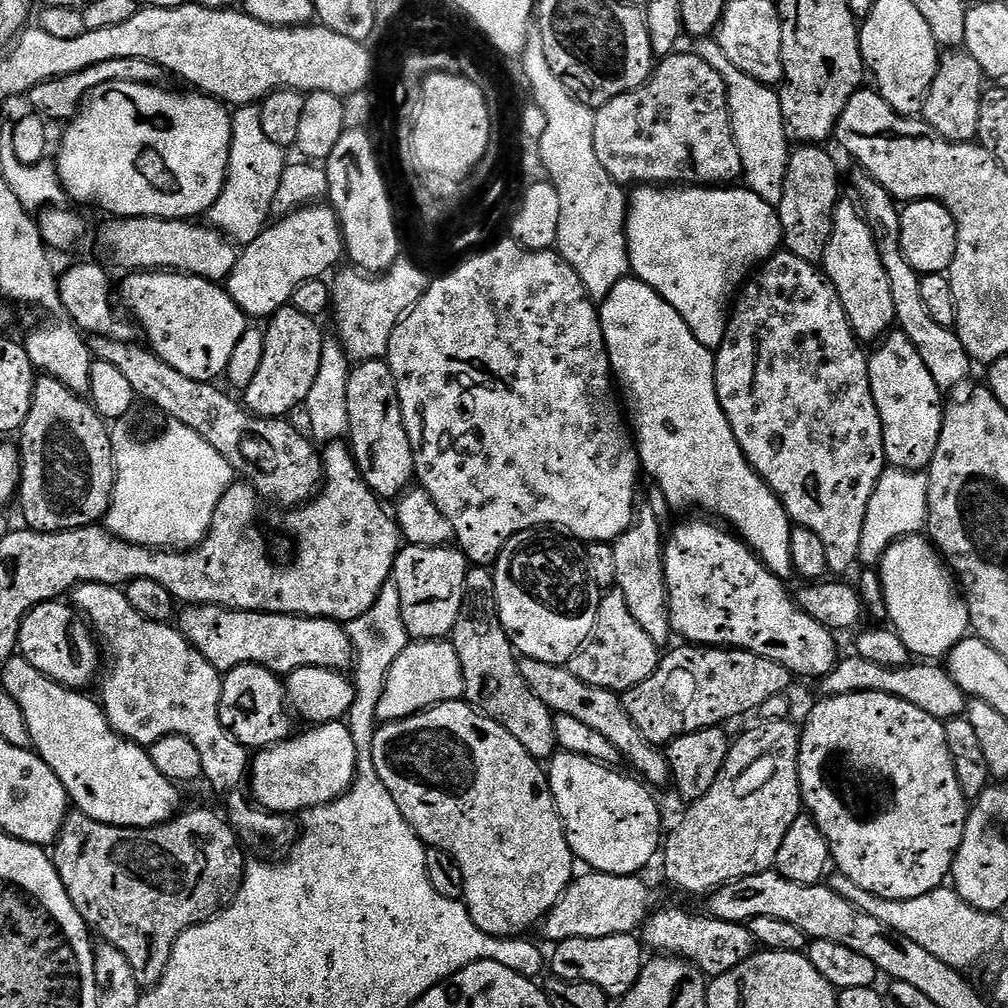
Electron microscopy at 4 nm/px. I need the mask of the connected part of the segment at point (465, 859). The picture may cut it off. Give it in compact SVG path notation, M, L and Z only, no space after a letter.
M463 699L451 700L445 704L439 704L433 708L428 708L424 712L419 712L417 716L402 718L401 720L390 720L381 723L374 734L374 746L372 747L372 757L374 758L374 768L378 770L378 778L390 790L394 802L398 802L398 810L410 822L410 826L418 834L418 838L424 841L428 848L441 848L446 850L458 862L462 869L462 878L466 878L466 890L463 901L468 906L470 918L474 918L474 926L482 930L487 936L510 936L513 938L523 937L532 927L539 925L548 911L562 898L564 891L572 885L574 871L574 857L568 839L564 833L564 823L560 817L560 811L556 808L556 803L552 797L552 791L548 785L548 773L542 767L541 761L536 760L498 722L494 722L490 717L482 712L477 712L471 704Z

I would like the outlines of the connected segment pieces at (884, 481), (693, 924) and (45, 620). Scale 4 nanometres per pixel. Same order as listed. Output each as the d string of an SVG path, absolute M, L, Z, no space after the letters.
M885 467L874 486L870 506L866 506L866 522L862 522L862 542L859 563L879 565L880 559L895 540L925 531L928 523L928 477L924 472L907 472L901 468Z
M660 908L644 921L642 940L656 954L679 954L687 958L704 973L705 977L716 979L751 956L756 955L758 945L747 924L735 924L718 920L711 915L691 916L680 908Z
M47 600L45 604L39 604L28 612L20 627L18 652L43 676L57 680L59 684L73 690L87 689L87 684L96 676L96 667L102 657L91 627L71 603L60 600Z

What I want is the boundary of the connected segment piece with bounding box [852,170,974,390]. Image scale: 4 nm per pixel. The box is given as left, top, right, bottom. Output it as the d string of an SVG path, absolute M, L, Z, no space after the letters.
M859 170L852 176L852 184L860 195L859 207L862 209L864 220L870 226L870 234L874 234L874 242L878 246L878 254L882 258L882 266L886 266L886 278L890 278L890 291L894 298L894 314L899 331L914 342L914 350L922 354L922 362L926 362L926 370L930 370L930 378L941 390L951 390L960 387L969 379L968 376L974 367L974 361L953 329L938 326L934 318L926 310L922 302L920 290L921 273L906 262L906 254L902 254L900 245L900 213L897 201L884 189L879 180L872 177L867 171Z

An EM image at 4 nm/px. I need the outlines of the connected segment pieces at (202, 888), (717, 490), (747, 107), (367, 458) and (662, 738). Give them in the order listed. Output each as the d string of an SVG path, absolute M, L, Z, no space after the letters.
M192 808L189 812L187 810L181 811L175 818L164 824L155 824L153 828L119 828L118 826L110 826L92 820L89 816L82 815L81 812L73 811L68 819L64 821L64 829L61 830L60 836L56 839L54 845L54 863L58 874L62 878L62 886L66 886L66 894L70 894L70 902L74 902L78 914L82 914L82 918L87 922L89 929L103 943L112 944L122 954L126 954L130 966L134 966L136 977L141 986L151 986L160 981L166 966L170 962L174 942L186 929L206 922L210 917L216 915L222 907L220 896L231 898L238 895L240 884L244 880L244 869L246 867L244 855L246 855L245 849L242 847L236 833L232 831L231 824L221 813L219 816L218 813L211 812L208 808Z
M635 278L618 282L618 286L614 286L614 290L610 290L610 294L599 305L598 311L608 357L612 363L612 375L630 417L636 452L640 455L643 471L653 476L651 479L661 488L672 510L697 504L713 512L708 513L713 517L721 516L716 518L739 536L774 575L791 577L794 569L790 538L794 525L782 501L753 470L752 463L734 436L734 430L716 393L716 357L713 349L702 346L702 342L694 338L690 326L686 326L682 314L678 314L670 302L663 300L648 284Z
M700 38L695 44L696 55L710 62L710 66L714 66L722 74L728 87L728 108L732 112L732 129L738 142L738 154L742 154L743 179L747 187L766 203L778 206L782 202L788 173L790 141L788 131L784 129L782 106L777 89L758 82L750 74L738 70L738 66L734 66L734 62L726 58L726 54L715 39Z
M385 359L359 361L347 387L350 446L364 480L381 499L397 499L416 480L416 455L410 446L398 402L397 383Z
M680 646L684 648L676 648L673 652L665 651L660 658L660 665L654 670L654 674L650 674L650 678L646 678L646 682L638 682L638 686L634 686L628 692L623 693L622 699L626 714L630 714L630 718L634 722L634 726L638 726L638 730L642 730L642 738L646 738L649 744L657 746L667 746L671 740L678 738L682 734L694 734L694 730L706 730L707 728L718 728L727 725L727 720L736 720L739 716L744 716L747 712L755 713L767 699L775 696L783 696L788 688L794 683L793 673L789 672L786 666L782 666L778 662L774 662L765 656L759 656L753 652L747 652L741 648L733 648L731 646Z

